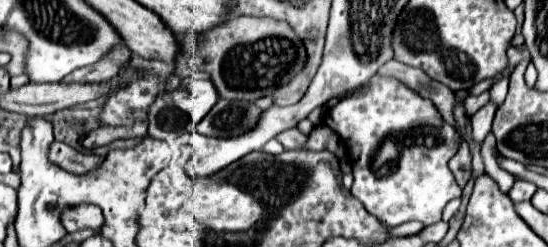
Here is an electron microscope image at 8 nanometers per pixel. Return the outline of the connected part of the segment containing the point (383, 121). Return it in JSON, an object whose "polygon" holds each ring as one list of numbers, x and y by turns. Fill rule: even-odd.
{"polygon":[[373,76,367,90,327,108,323,122,335,130,345,144,355,174,351,194,383,224,391,228,409,220,419,220,425,226,435,224,441,220,443,206,461,196,461,188,449,170,449,160,457,154,461,144,459,132,441,118,431,100,421,98,399,80],[387,138,401,144,403,138,409,138,411,144,401,146,399,158,391,160,387,164,389,170,381,174,379,168,375,168,375,154]]}

